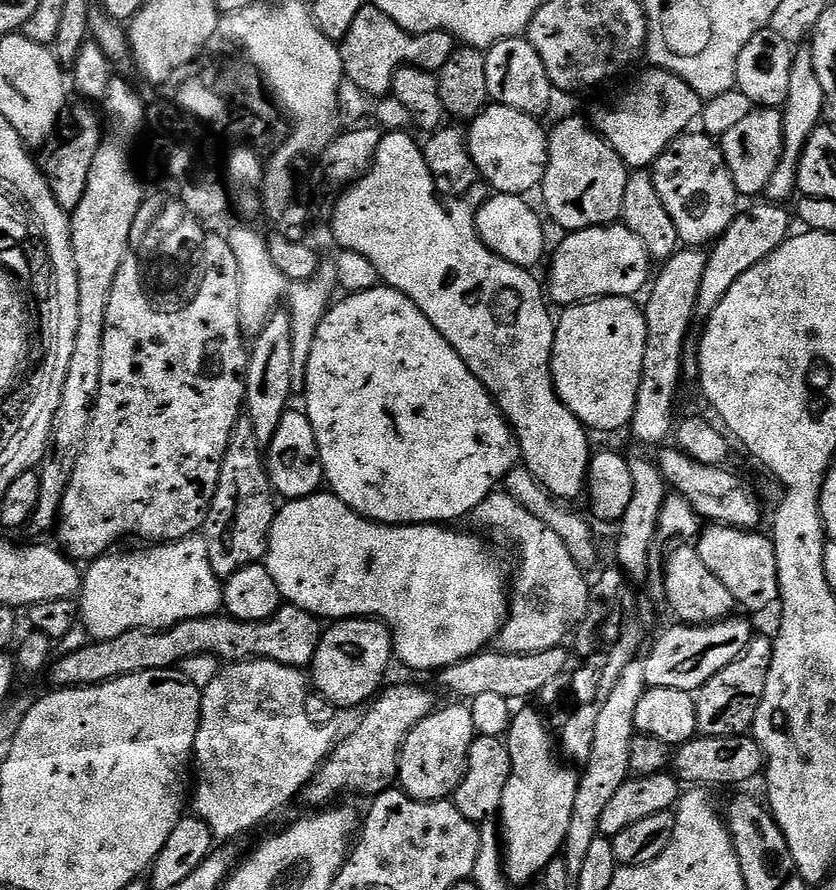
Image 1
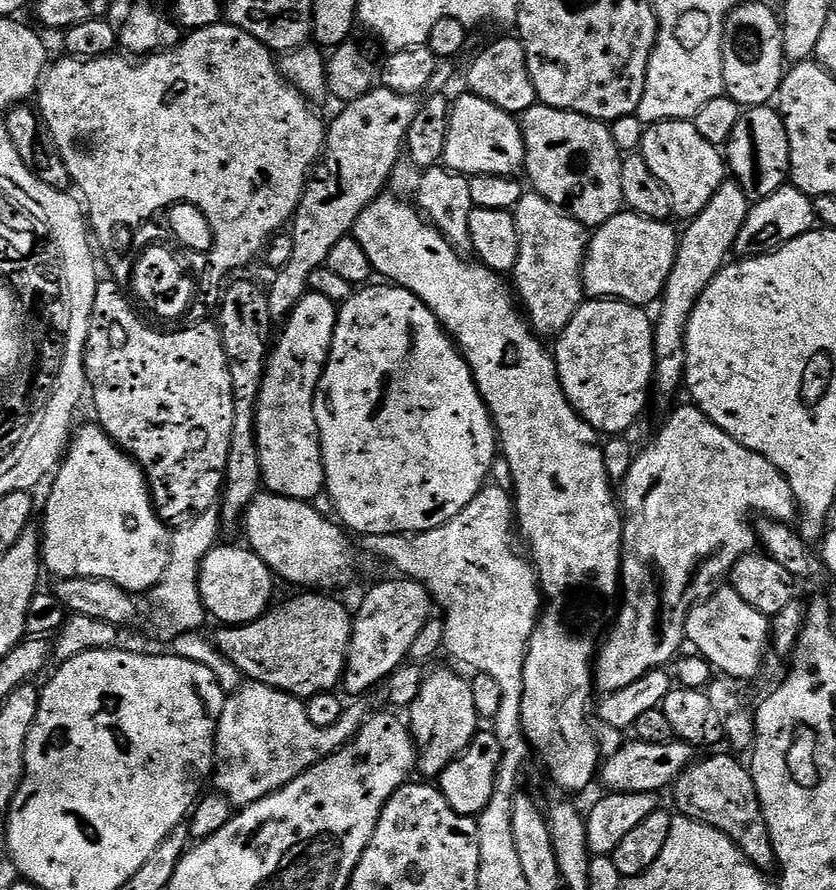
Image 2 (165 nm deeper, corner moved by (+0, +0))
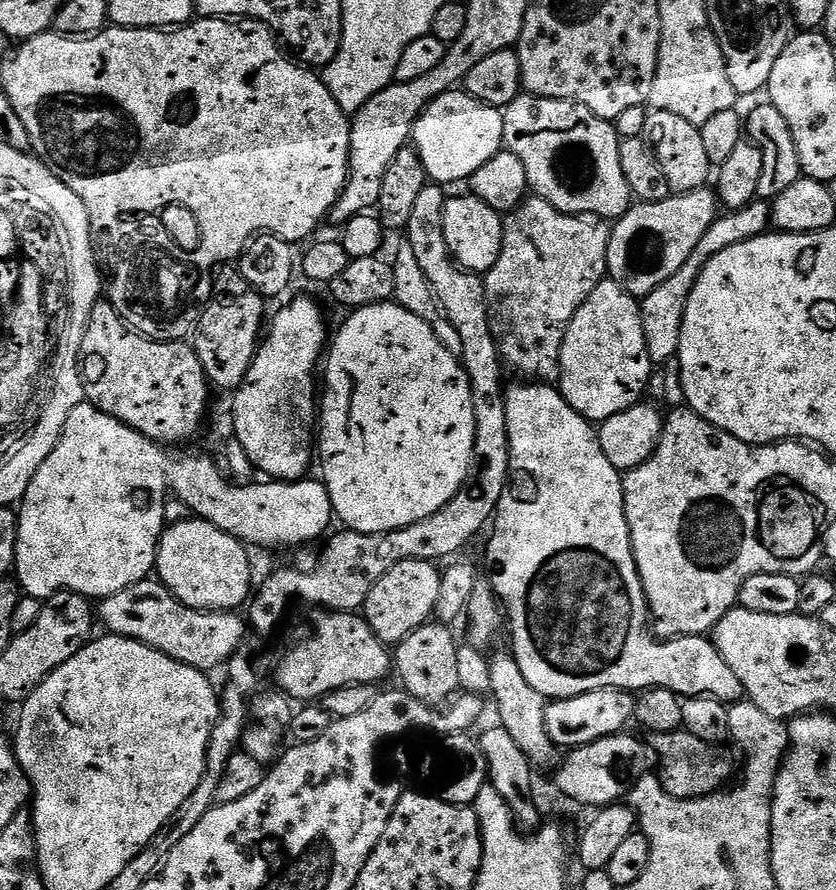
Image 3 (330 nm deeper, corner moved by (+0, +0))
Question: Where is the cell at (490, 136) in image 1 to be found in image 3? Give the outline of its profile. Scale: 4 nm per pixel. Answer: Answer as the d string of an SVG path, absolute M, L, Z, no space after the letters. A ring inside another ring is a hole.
M453 90L430 102L430 106L420 115L414 126L411 143L422 158L422 166L431 183L449 186L448 184L456 184L459 180L468 182L471 181L474 170L490 162L490 158L494 158L494 154L504 148L504 113L499 108L483 104L481 100L476 100L463 90Z

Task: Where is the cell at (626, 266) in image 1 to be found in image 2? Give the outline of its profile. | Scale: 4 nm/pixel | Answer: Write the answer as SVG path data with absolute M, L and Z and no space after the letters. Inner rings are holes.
M621 210L617 216L610 218L605 224L600 225L591 233L588 242L588 252L584 255L584 291L592 298L607 298L610 300L624 300L628 304L639 304L648 306L648 303L659 301L664 295L664 287L666 286L666 278L670 278L670 270L674 266L674 258L676 257L676 245L678 243L677 229L671 228L671 223L662 220L651 220L645 216L640 216L638 213L631 210Z

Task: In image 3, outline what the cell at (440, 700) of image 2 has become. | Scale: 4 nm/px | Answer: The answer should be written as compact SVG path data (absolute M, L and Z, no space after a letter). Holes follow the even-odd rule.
M429 622L411 632L401 644L395 645L395 675L400 675L400 680L404 683L401 684L403 691L418 698L423 704L440 706L460 692L458 641L452 637L452 631L453 629L447 624Z

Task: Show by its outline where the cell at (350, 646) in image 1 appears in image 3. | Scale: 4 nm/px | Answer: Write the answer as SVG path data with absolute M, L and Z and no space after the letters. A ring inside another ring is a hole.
M407 560L398 562L394 570L382 574L366 598L362 615L370 630L382 643L389 646L401 644L406 637L433 619L440 593L442 572L433 561Z

